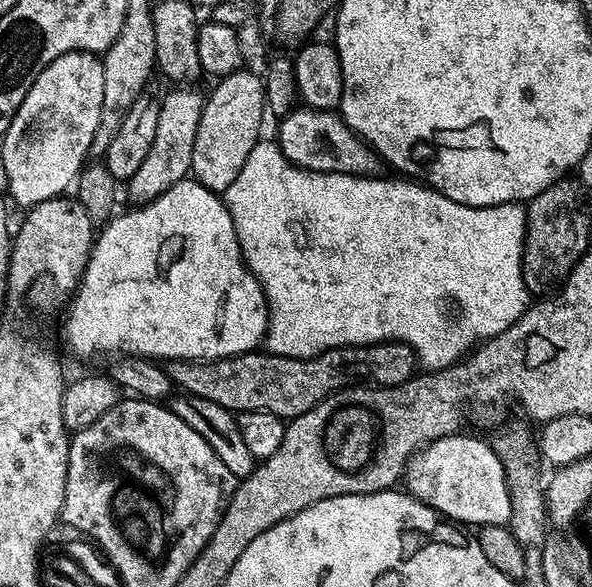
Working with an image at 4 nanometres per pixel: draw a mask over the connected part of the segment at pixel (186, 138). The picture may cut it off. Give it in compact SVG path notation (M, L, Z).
M176 91L173 95L168 95L160 103L160 116L158 125L154 133L154 141L150 145L150 153L142 165L138 165L138 173L127 180L128 195L136 205L147 205L152 201L148 195L158 198L156 191L166 193L164 187L170 190L168 183L172 184L172 179L179 183L183 179L189 178L190 173L184 170L187 167L192 170L192 158L194 157L195 134L198 133L199 117L203 113L205 96L199 95L196 91Z

